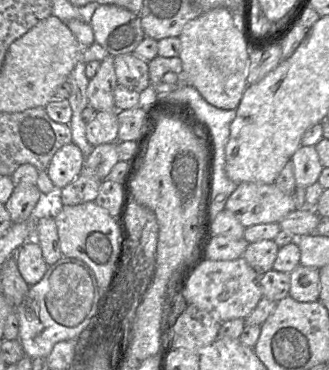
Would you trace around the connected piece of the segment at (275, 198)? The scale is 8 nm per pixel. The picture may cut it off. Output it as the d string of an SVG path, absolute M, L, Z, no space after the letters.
M242 182L229 196L225 209L232 212L239 222L247 228L262 223L279 223L286 215L297 208L294 196L282 192L275 183Z

